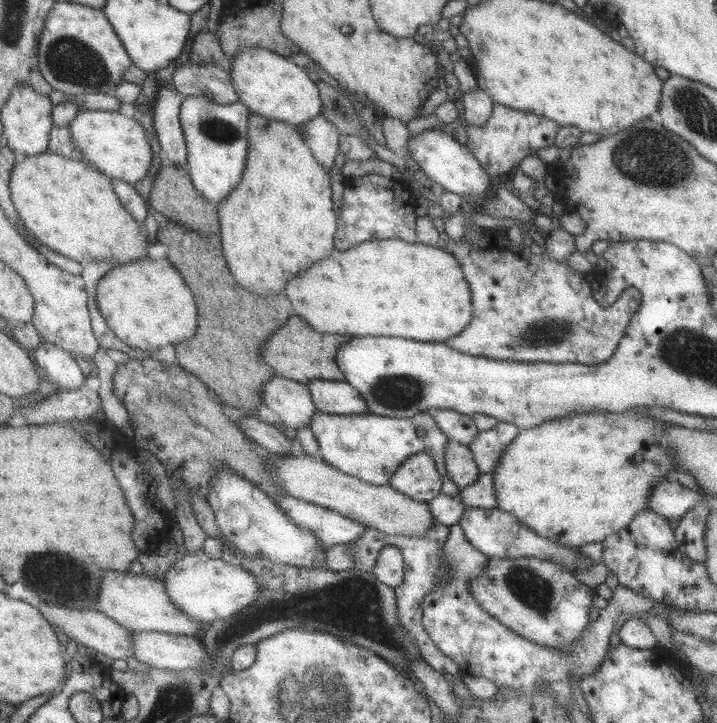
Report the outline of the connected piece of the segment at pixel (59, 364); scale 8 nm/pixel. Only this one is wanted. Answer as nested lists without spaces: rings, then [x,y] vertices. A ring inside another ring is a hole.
[[[41,341],[34,359],[44,375],[55,382],[59,390],[74,391],[85,384],[85,374],[75,357],[63,347],[49,341]]]

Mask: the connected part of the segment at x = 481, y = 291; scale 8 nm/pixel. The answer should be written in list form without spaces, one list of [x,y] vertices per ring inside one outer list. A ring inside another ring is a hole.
[[[498,228],[482,229],[478,234],[465,234],[457,241],[448,240],[443,249],[451,253],[460,264],[469,287],[473,310],[467,326],[442,343],[457,352],[491,360],[572,362],[587,366],[605,362],[614,353],[629,319],[639,309],[640,292],[629,287],[623,290],[613,305],[607,308],[597,305],[591,296],[589,275],[574,271],[562,263],[575,251],[574,236],[565,231],[555,228],[555,242],[549,244],[551,248],[547,248],[545,256],[537,256],[533,249],[523,244],[517,246],[515,254],[515,244]]]

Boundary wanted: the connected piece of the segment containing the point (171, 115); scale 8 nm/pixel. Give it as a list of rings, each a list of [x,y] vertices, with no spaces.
[[[173,84],[159,86],[153,113],[155,134],[162,150],[174,164],[183,167],[188,161],[188,146],[180,117],[184,97]]]

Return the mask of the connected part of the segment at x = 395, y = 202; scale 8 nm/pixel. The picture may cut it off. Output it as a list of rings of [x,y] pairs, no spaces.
[[[379,174],[348,177],[344,183],[342,206],[336,210],[338,233],[335,236],[335,247],[344,251],[355,248],[363,242],[385,239],[416,243],[416,208],[416,198],[413,197],[404,179],[389,180]]]

